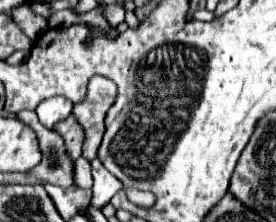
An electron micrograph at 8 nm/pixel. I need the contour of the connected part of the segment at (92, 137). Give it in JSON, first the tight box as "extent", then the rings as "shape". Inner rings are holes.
{"extent":[73,76,117,160],"shape":[[[93,76],[87,86],[87,96],[83,102],[73,106],[73,114],[79,124],[85,128],[83,156],[93,160],[97,156],[103,132],[105,132],[105,114],[117,98],[117,86],[105,76]]]}

